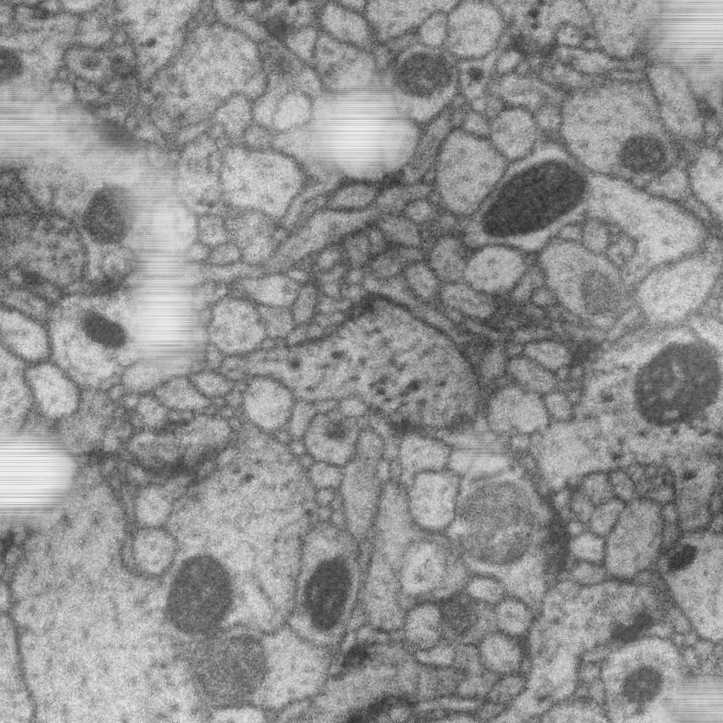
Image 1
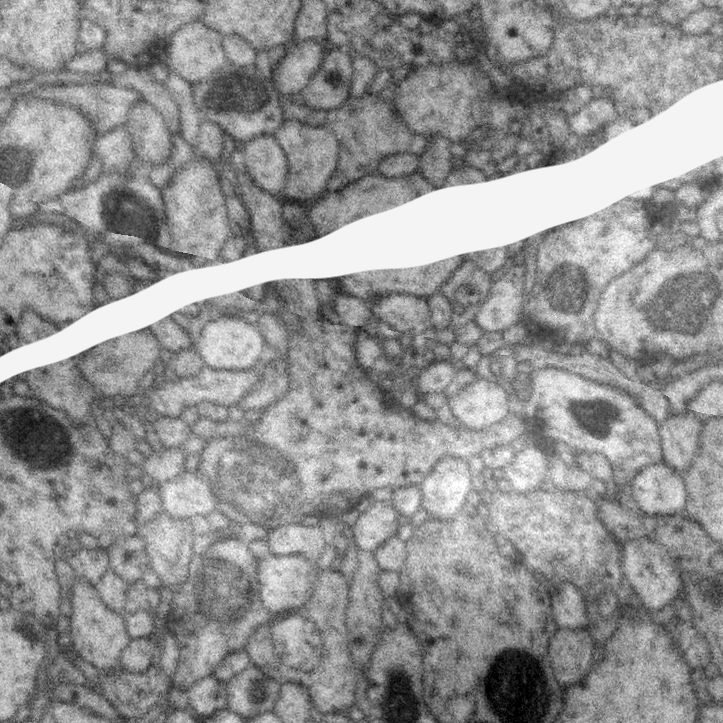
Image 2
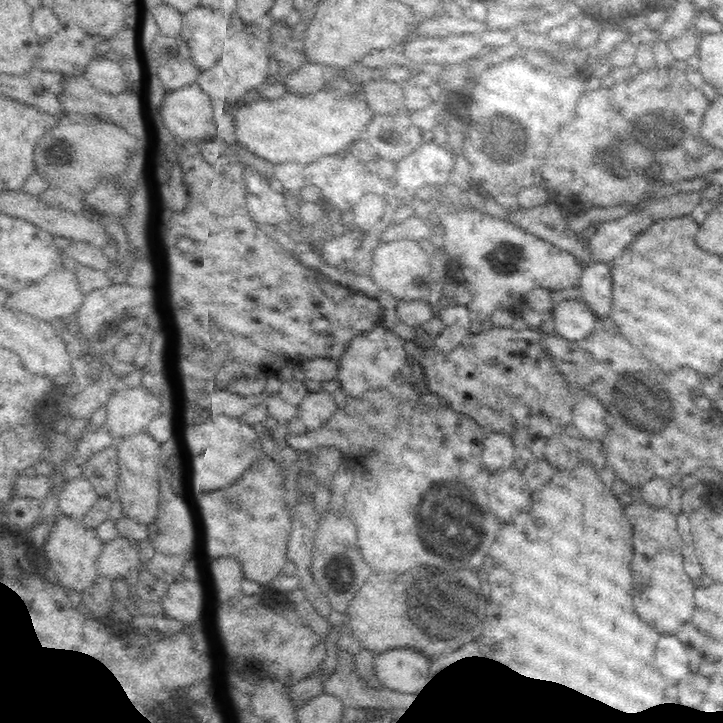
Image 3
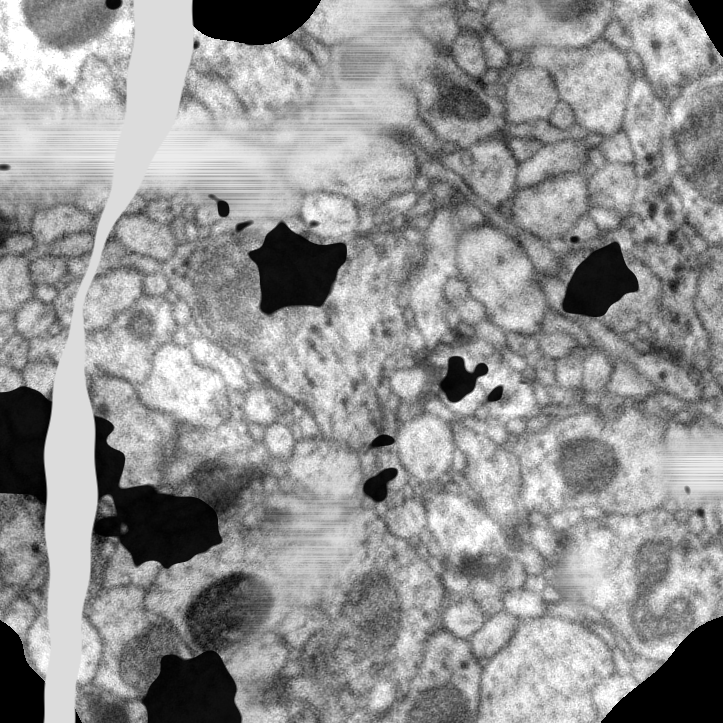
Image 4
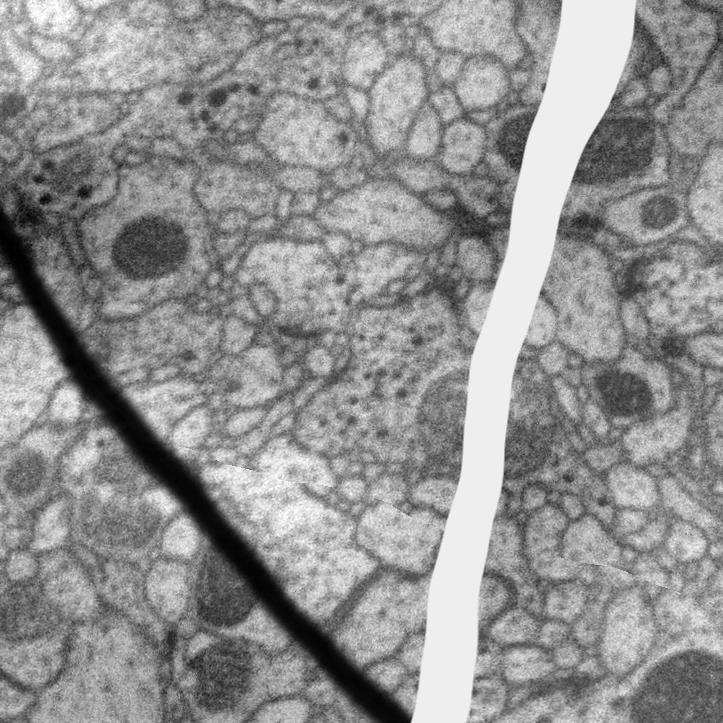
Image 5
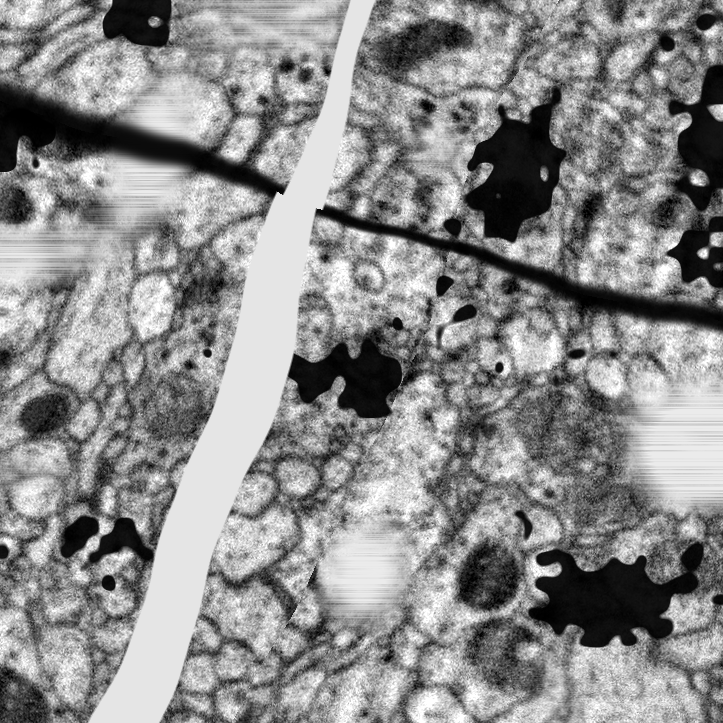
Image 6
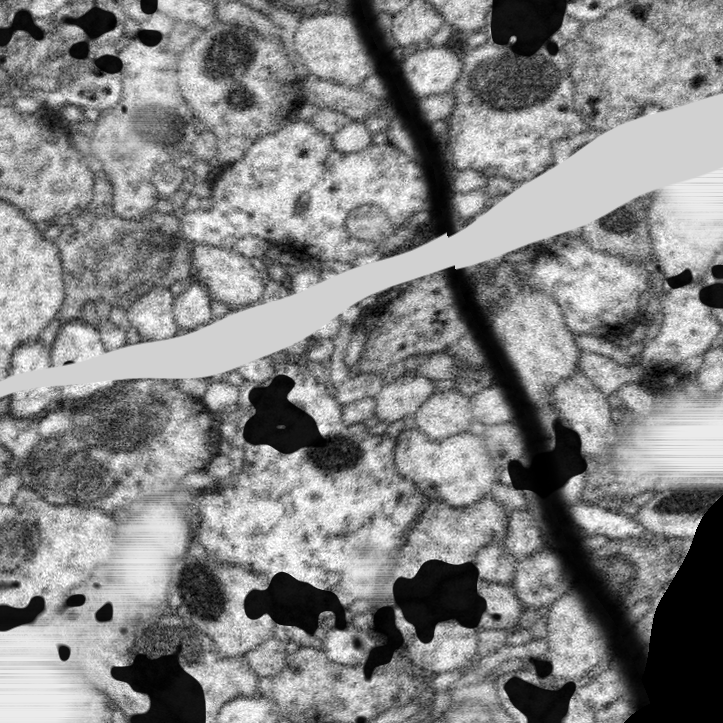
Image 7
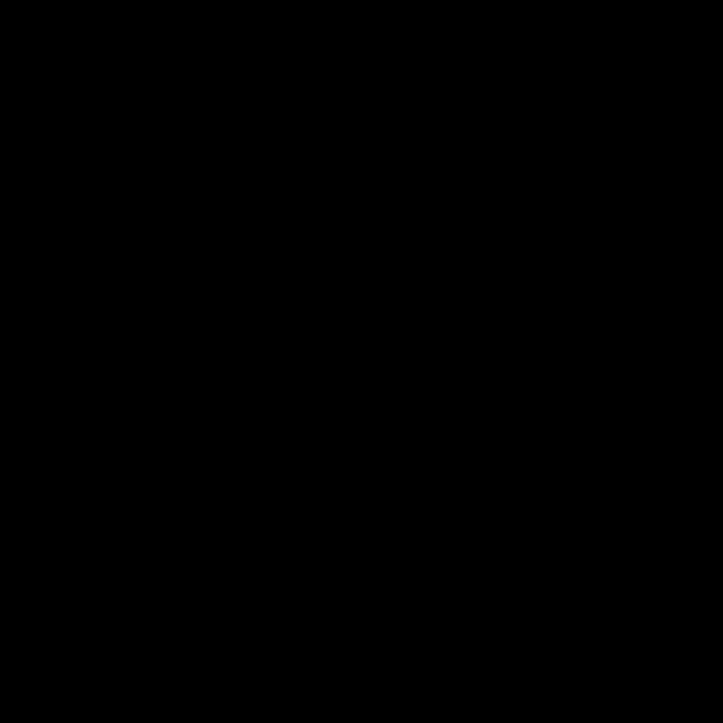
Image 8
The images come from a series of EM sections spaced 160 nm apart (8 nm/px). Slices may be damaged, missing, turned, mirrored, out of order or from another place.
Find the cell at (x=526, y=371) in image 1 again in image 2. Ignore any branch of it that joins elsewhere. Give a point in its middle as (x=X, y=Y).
(x=168, y=464)

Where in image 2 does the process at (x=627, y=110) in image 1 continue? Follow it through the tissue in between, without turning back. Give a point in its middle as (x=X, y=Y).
(x=40, y=147)

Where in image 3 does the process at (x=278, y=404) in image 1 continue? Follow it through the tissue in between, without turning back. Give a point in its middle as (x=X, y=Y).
(x=372, y=361)

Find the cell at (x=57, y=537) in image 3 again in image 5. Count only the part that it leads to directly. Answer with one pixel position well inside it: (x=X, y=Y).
(x=628, y=628)

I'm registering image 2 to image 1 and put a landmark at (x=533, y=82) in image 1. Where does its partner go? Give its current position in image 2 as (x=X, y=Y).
(x=137, y=85)

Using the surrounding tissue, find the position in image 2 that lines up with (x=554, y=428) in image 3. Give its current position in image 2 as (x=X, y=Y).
(x=618, y=611)

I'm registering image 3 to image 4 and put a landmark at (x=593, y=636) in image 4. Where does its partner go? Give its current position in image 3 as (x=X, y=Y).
(x=649, y=229)

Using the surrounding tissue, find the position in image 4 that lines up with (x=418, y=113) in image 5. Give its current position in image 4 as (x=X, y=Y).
(x=538, y=171)

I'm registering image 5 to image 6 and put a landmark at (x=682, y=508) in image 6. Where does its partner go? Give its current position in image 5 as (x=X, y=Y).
(x=39, y=546)

